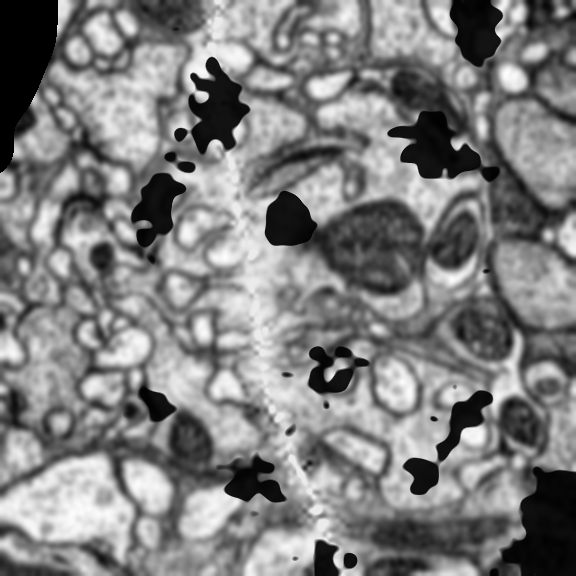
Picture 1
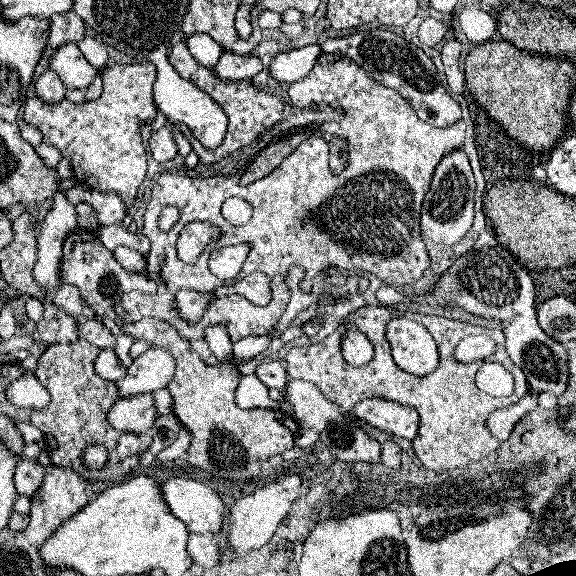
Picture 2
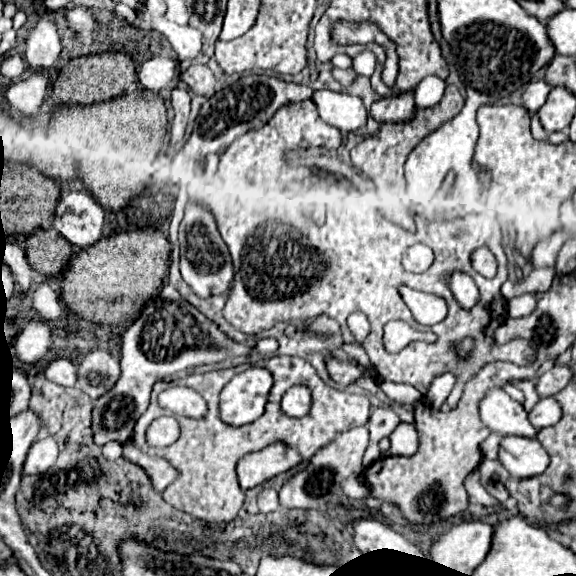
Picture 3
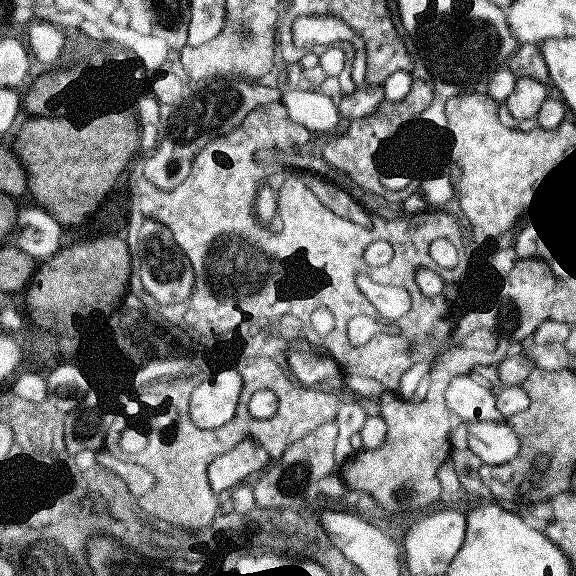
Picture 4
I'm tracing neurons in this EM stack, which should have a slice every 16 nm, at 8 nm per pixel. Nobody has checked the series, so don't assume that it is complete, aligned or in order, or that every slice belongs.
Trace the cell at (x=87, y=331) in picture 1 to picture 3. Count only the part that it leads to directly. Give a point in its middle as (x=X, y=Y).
(x=546, y=413)

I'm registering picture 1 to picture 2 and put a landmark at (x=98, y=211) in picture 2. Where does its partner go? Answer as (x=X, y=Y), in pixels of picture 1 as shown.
(x=104, y=181)

